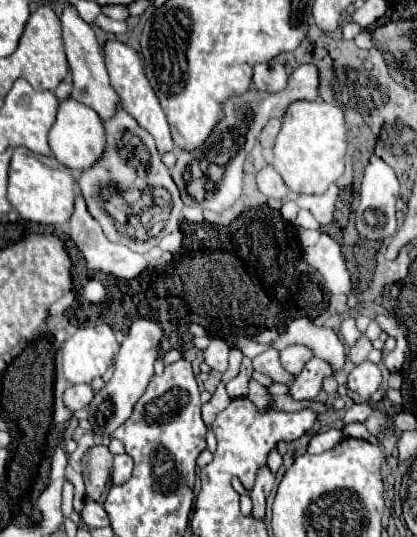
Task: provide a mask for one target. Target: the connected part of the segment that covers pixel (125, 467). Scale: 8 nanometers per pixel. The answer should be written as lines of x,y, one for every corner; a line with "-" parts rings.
116,454
114,456
114,468
112,468
112,482
114,484
122,484
130,478
134,468
134,462
128,454

